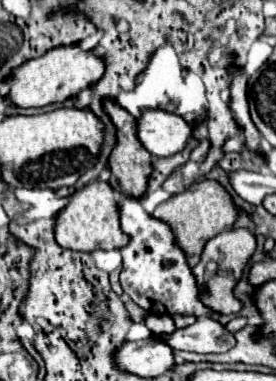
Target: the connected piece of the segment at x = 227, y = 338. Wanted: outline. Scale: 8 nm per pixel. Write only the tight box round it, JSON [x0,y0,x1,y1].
[160,317,236,353]

